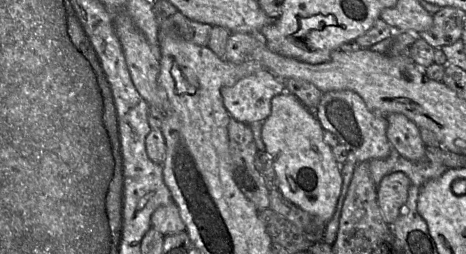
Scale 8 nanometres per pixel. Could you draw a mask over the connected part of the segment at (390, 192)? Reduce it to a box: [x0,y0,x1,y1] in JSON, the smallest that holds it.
[376,172,410,225]

